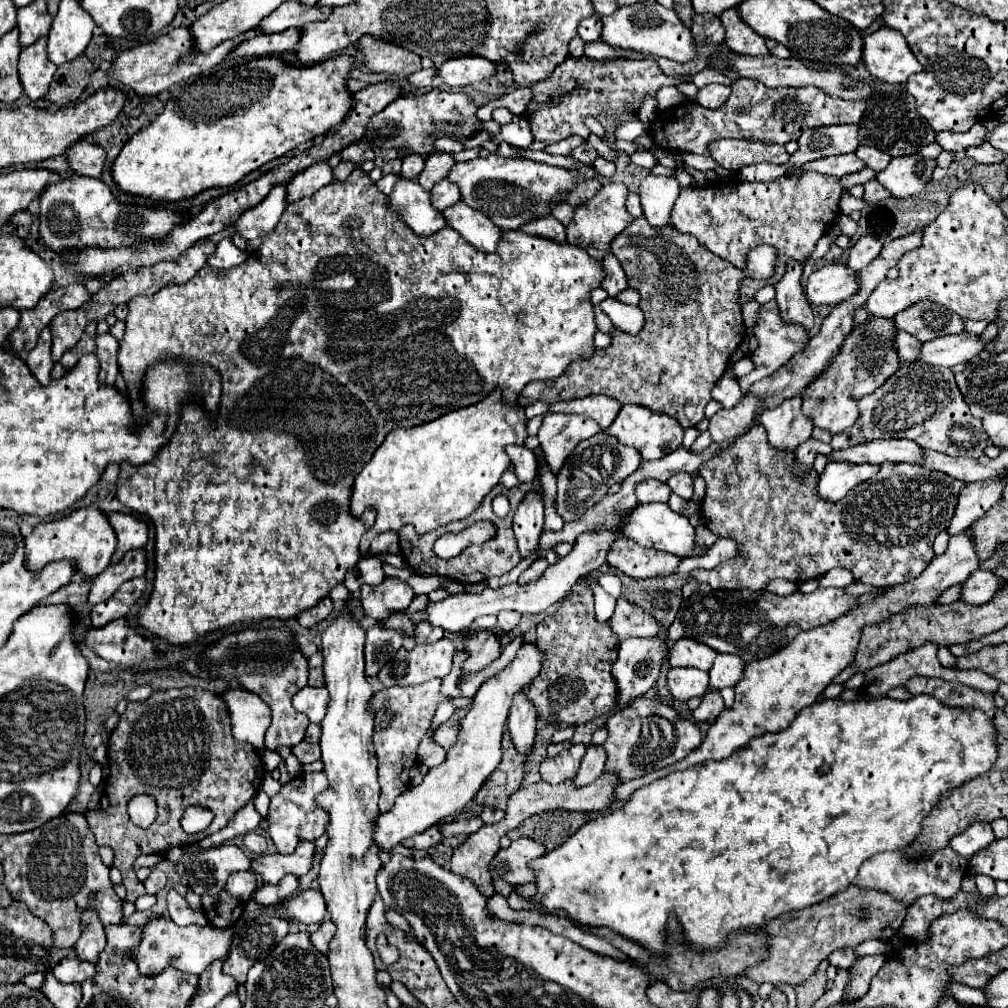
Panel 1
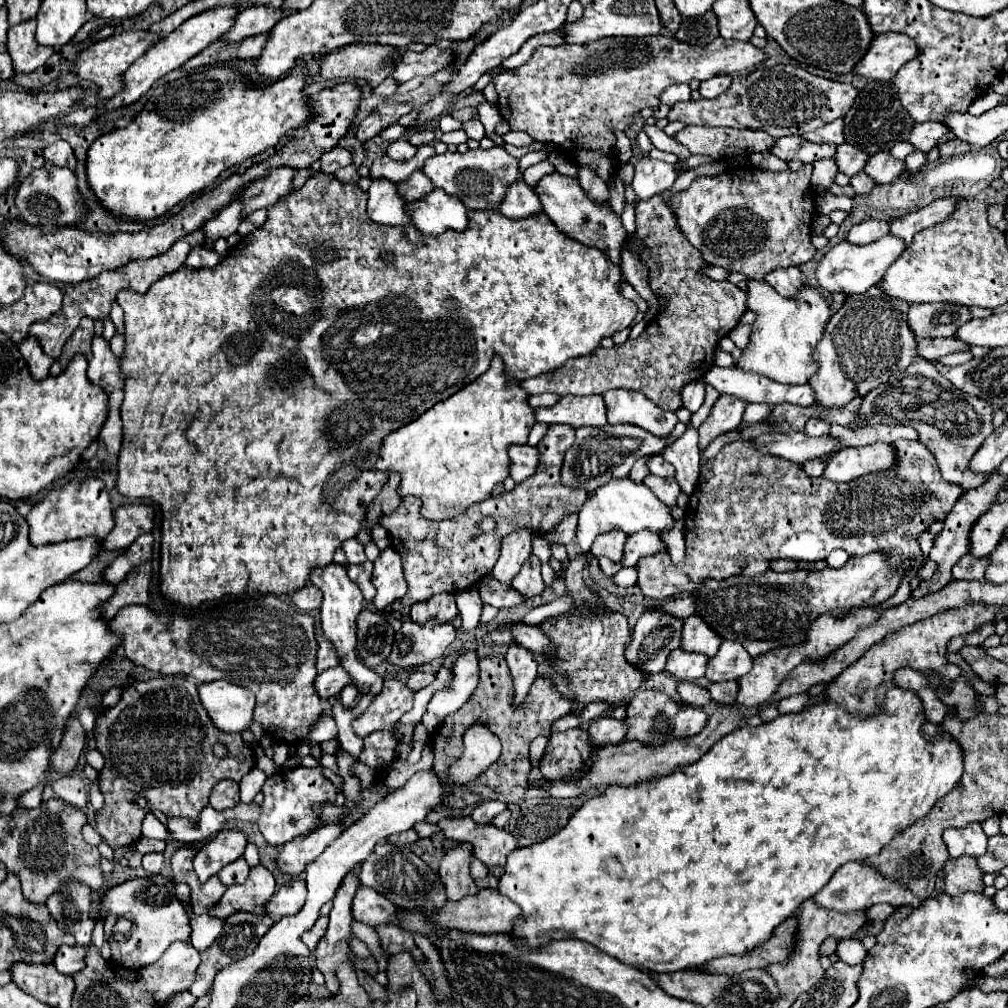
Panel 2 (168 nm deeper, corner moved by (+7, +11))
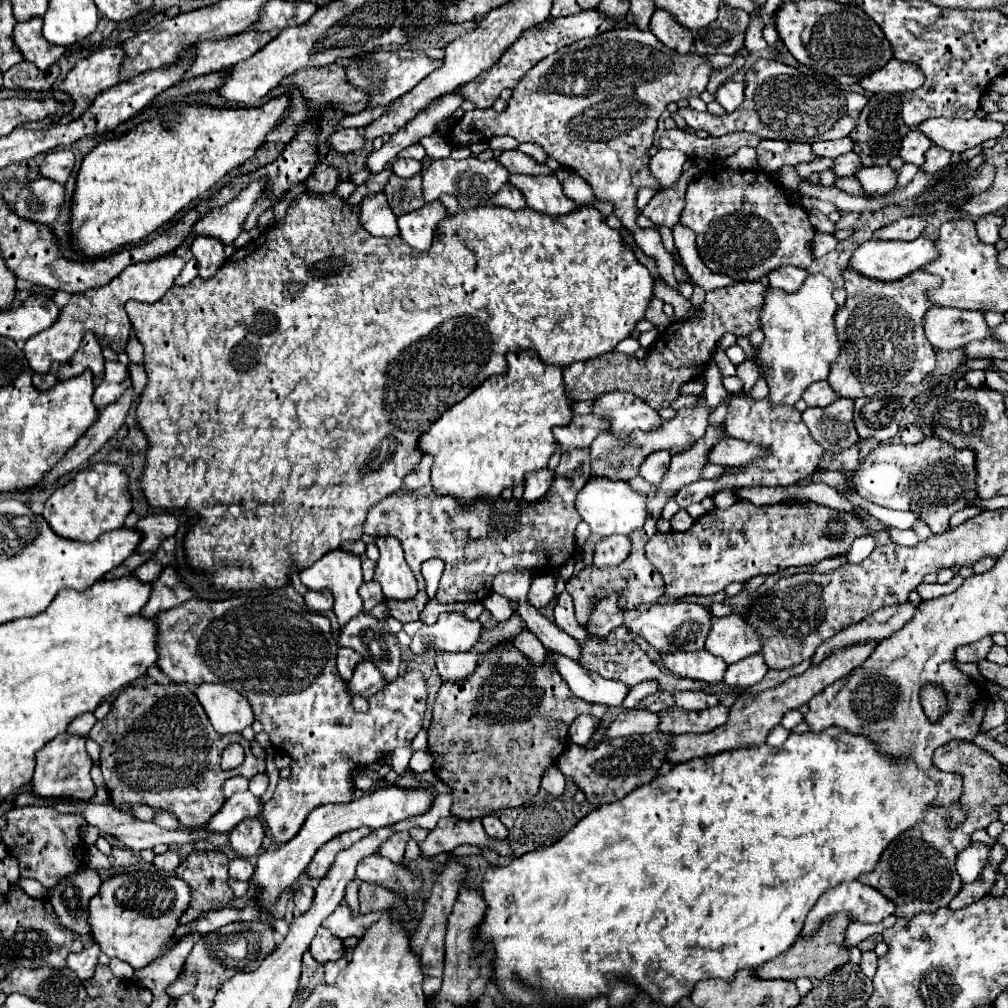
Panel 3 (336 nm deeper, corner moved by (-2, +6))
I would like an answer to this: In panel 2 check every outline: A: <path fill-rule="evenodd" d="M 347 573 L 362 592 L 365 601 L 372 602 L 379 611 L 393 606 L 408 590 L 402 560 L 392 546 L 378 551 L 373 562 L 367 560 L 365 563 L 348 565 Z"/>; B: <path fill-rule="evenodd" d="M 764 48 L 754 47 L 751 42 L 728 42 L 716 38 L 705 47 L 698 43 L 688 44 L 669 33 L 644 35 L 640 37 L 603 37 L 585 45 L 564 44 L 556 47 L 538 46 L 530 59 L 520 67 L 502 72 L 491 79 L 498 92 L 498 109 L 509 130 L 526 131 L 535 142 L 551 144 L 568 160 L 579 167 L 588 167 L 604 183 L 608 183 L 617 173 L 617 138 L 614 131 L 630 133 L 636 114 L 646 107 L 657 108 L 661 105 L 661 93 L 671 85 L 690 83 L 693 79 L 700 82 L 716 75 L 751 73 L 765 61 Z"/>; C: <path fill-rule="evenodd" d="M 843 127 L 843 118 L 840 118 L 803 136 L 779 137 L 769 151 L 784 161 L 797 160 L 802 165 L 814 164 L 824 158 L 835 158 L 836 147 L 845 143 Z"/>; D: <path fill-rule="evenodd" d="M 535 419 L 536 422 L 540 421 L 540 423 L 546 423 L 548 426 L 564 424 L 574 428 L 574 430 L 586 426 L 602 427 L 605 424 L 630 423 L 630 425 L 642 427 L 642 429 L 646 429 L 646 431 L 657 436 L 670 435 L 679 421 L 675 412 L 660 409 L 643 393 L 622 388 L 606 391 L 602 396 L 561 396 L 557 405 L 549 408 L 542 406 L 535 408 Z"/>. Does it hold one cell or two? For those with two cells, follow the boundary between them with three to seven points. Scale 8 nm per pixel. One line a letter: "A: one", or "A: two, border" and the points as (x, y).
A: two, border (373, 562), (370, 578), (374, 587), (372, 601)
B: one
C: two, border (802, 138), (811, 142), (826, 142), (837, 145)
D: two, border (601, 396), (606, 409), (607, 423)

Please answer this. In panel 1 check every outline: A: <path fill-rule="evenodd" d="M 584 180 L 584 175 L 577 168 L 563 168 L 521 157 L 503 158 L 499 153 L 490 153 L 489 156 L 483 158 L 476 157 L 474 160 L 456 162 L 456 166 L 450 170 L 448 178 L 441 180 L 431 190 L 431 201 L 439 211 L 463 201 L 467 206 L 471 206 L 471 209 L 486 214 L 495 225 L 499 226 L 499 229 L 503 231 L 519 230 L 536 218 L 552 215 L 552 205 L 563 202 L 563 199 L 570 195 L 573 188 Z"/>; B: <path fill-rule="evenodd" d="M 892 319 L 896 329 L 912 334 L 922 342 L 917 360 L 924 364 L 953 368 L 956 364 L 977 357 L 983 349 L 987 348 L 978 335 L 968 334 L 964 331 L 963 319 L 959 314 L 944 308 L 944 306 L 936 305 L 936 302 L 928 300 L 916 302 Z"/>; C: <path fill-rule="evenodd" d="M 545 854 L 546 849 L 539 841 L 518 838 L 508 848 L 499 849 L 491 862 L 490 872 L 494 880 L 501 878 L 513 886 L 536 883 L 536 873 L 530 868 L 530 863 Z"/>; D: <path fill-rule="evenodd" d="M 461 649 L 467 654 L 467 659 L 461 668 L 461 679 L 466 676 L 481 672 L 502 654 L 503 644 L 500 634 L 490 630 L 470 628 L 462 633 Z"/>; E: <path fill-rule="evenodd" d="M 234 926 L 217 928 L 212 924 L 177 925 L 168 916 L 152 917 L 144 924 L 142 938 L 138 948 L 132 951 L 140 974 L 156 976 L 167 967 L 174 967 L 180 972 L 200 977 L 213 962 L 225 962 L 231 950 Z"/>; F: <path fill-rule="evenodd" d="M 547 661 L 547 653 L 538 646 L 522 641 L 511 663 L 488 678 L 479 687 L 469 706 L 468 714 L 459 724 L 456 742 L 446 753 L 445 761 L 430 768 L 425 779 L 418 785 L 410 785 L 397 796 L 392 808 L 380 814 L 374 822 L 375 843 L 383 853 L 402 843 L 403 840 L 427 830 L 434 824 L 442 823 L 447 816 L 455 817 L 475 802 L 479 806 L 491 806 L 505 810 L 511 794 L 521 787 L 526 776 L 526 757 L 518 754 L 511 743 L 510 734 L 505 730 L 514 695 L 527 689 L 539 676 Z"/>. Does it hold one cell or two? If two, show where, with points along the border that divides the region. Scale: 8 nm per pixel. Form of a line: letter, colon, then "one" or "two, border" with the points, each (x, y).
A: two, border (448, 179), (456, 183), (462, 200)
B: two, border (964, 331), (945, 334), (922, 343)
C: one
D: one
E: one
F: two, border (505, 730), (501, 737), (501, 760), (481, 785), (474, 797), (475, 801)

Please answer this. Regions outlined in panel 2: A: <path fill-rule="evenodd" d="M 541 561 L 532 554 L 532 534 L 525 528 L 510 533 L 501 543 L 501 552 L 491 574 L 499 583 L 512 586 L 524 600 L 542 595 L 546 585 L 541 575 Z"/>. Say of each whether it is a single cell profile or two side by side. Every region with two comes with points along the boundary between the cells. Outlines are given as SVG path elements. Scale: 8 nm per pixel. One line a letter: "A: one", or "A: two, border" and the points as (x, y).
A: two, border (532, 554), (515, 575), (511, 582), (512, 585)

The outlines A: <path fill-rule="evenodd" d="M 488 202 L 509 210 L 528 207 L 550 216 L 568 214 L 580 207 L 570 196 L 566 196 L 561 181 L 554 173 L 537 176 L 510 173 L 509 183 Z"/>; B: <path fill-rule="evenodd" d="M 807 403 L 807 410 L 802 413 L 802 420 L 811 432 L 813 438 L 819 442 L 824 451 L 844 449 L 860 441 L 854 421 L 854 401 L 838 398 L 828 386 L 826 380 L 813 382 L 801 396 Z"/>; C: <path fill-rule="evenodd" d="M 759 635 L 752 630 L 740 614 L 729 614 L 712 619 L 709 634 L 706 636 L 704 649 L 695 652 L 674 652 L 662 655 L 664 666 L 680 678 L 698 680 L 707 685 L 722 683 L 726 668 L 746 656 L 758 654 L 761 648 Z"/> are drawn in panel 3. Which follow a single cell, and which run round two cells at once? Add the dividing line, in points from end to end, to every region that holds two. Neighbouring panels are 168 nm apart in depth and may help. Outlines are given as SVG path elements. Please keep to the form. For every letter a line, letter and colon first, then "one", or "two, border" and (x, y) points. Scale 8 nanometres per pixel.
A: two, border (509, 183), (511, 182), (522, 193), (527, 206)
B: two, border (838, 399), (824, 406), (808, 407)
C: two, border (703, 649), (719, 656), (728, 664)

